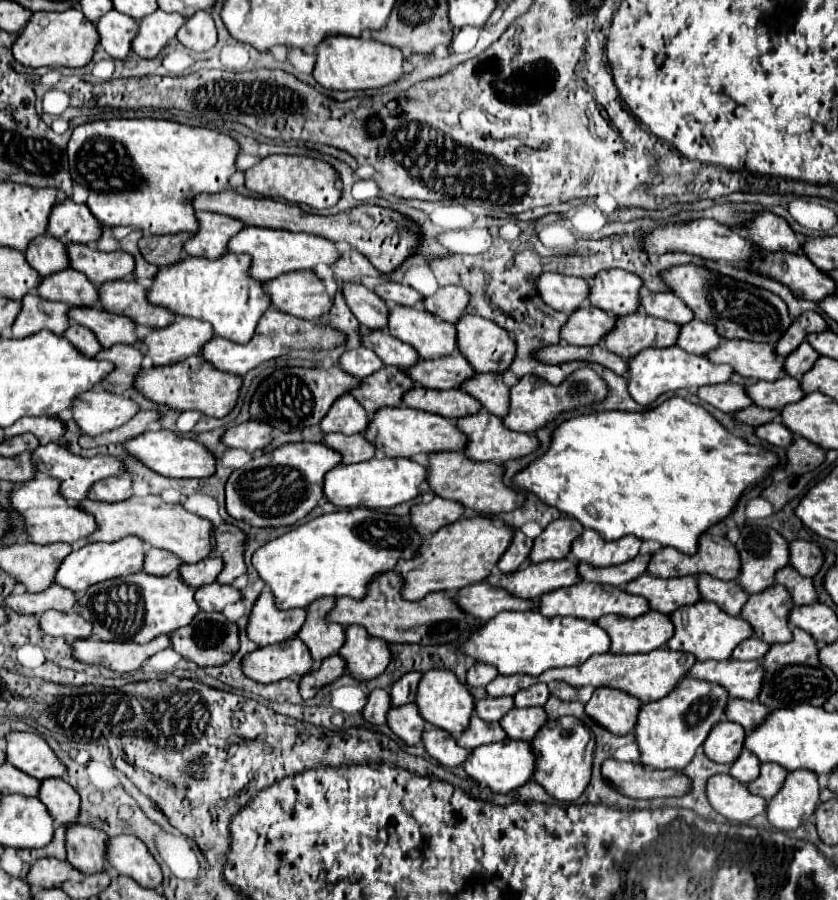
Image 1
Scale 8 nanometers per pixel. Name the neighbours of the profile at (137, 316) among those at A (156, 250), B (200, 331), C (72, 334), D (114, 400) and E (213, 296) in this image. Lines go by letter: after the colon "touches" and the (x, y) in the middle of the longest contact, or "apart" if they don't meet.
A: apart
B: touches (167, 325)
C: apart
D: apart
E: touches (157, 305)

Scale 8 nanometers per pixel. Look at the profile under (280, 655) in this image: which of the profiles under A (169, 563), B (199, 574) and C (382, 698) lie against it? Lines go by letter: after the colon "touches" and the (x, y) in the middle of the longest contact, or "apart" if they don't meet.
A: apart
B: apart
C: apart

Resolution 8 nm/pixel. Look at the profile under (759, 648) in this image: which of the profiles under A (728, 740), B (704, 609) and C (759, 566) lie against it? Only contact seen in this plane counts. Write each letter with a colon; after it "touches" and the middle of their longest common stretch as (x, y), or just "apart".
A: apart
B: touches (737, 645)
C: apart

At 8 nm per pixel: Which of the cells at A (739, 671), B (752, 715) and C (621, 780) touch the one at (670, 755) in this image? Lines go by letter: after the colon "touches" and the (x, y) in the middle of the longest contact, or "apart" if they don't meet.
A: touches (710, 681)
B: touches (724, 709)
C: touches (657, 769)

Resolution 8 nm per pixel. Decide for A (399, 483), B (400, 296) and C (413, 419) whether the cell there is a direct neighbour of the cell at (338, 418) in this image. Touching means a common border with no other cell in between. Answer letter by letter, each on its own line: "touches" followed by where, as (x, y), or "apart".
A: apart
B: apart
C: touches (367, 425)

